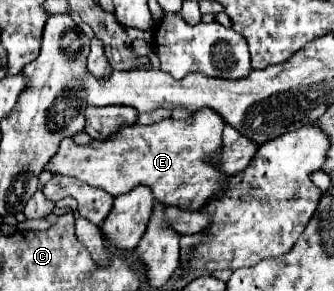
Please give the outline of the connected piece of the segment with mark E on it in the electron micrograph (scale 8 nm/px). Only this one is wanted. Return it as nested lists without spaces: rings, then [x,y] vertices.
[[[201,109],[193,119],[165,119],[155,125],[133,125],[109,139],[93,139],[87,145],[77,145],[73,137],[67,137],[59,143],[57,159],[51,159],[45,165],[45,171],[75,177],[91,187],[105,189],[113,197],[129,193],[139,185],[147,185],[161,205],[199,211],[209,197],[221,191],[223,181],[227,179],[215,165],[203,161],[205,157],[219,157],[223,127],[225,123],[217,113]]]

